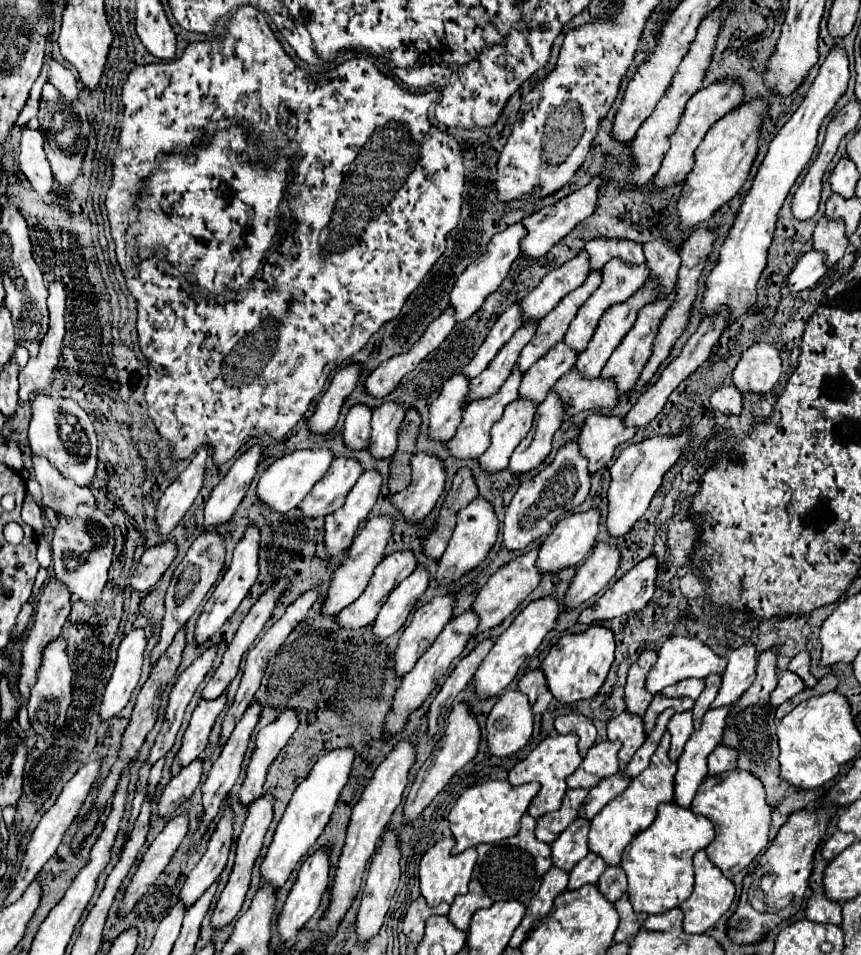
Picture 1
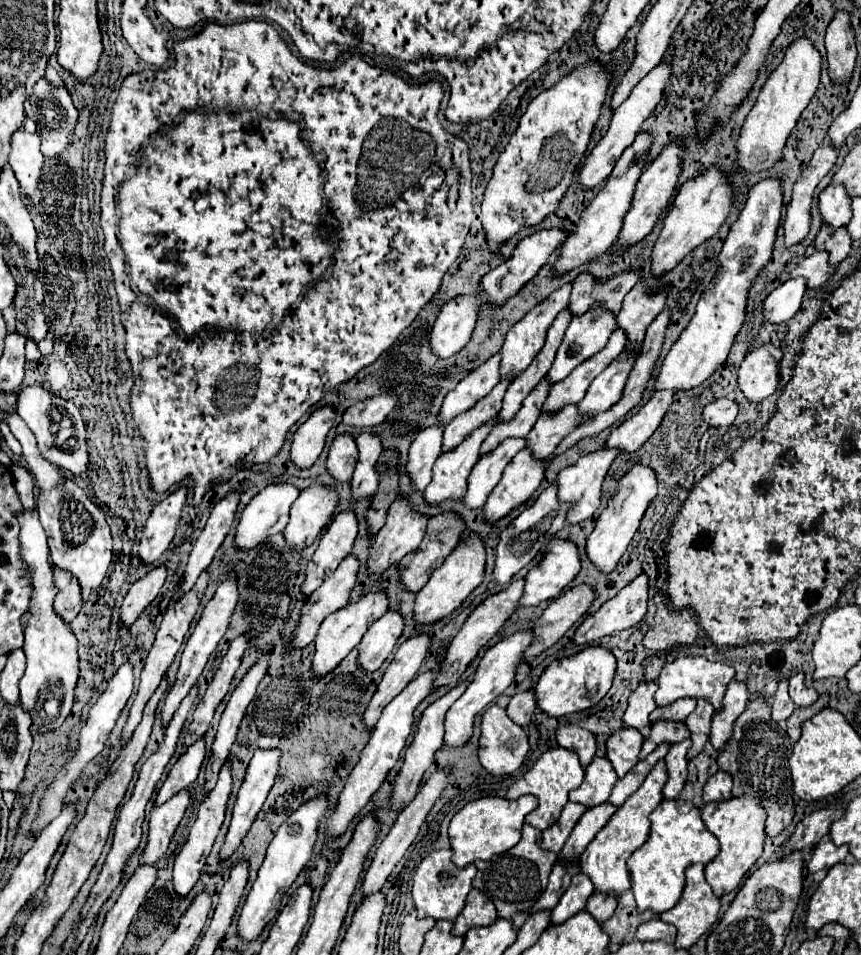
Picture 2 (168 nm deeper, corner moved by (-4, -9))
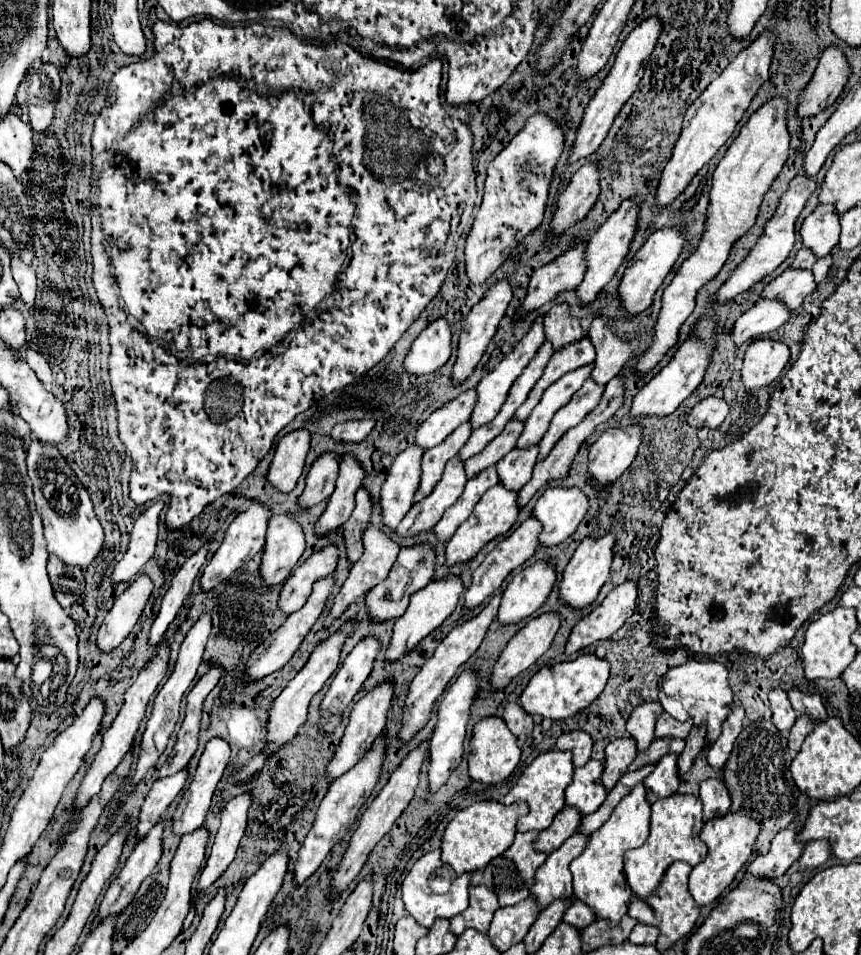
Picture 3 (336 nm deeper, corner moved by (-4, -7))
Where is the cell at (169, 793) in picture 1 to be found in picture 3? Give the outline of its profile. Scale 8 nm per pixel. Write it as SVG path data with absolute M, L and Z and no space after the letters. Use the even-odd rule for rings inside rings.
M156 823L154 829L136 845L136 849L132 851L132 855L128 857L126 865L122 867L122 871L114 877L114 881L110 883L98 915L94 917L90 931L94 927L98 927L104 919L118 915L122 909L126 909L134 897L134 893L138 891L140 883L154 871L158 859L160 859L160 851L162 851L162 827L164 823Z

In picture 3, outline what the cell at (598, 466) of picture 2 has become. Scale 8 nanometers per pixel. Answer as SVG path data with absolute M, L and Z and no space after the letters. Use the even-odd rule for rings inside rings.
M546 489L532 509L532 517L542 523L540 547L554 547L566 541L588 511L588 499L578 489Z

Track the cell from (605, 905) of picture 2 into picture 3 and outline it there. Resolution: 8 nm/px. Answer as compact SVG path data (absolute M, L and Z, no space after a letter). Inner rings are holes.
M574 899L574 901L570 903L570 907L566 909L566 913L564 913L564 917L562 917L564 923L570 923L570 925L576 927L576 929L588 927L594 919L596 919L596 917L594 917L592 909L588 909L588 907L586 907L584 903L580 903L578 899Z

